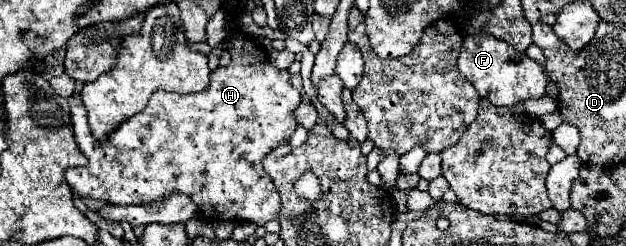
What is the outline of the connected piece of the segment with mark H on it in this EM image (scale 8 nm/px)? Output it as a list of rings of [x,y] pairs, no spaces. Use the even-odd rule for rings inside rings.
[[[232,32],[228,34],[222,44],[226,44],[226,50],[230,52],[232,56],[232,62],[230,66],[226,68],[218,68],[212,72],[210,76],[210,88],[206,92],[200,92],[200,94],[192,94],[192,96],[180,96],[180,94],[170,94],[170,92],[156,92],[148,106],[138,112],[136,116],[132,116],[128,122],[124,122],[114,134],[110,134],[108,140],[96,140],[92,134],[90,134],[90,128],[88,128],[88,120],[86,120],[86,108],[82,106],[80,98],[78,96],[70,96],[68,102],[70,102],[70,112],[72,112],[72,124],[74,124],[74,136],[76,136],[76,142],[80,146],[80,150],[84,152],[84,156],[88,158],[88,164],[82,166],[82,168],[70,168],[66,170],[66,180],[70,184],[70,188],[80,194],[80,196],[86,196],[86,198],[98,198],[98,200],[104,200],[104,202],[110,202],[110,204],[146,204],[146,202],[156,202],[164,196],[164,192],[184,192],[192,198],[192,202],[198,207],[198,211],[204,217],[210,220],[211,212],[215,219],[220,221],[232,220],[232,222],[256,222],[258,226],[264,226],[266,222],[270,220],[276,220],[278,214],[280,214],[280,194],[278,190],[274,188],[270,176],[264,172],[262,168],[262,158],[274,150],[278,144],[282,142],[288,142],[290,140],[290,134],[294,132],[296,128],[296,118],[294,118],[294,108],[302,102],[300,98],[300,92],[296,88],[290,86],[290,74],[286,70],[278,70],[270,64],[266,52],[262,50],[262,46],[250,38],[248,34],[244,32]]]

